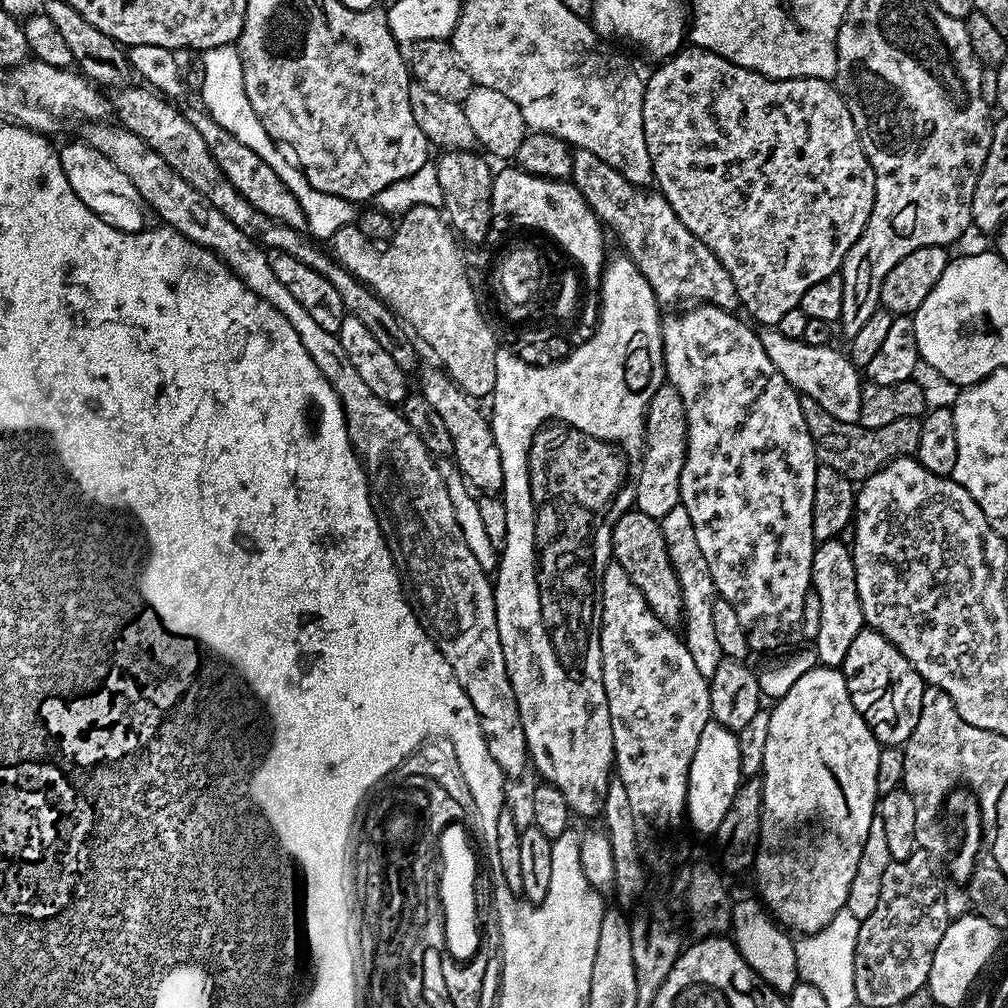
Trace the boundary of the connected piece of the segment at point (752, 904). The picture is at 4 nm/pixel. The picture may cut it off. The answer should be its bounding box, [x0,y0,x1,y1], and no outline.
[730,899,800,994]

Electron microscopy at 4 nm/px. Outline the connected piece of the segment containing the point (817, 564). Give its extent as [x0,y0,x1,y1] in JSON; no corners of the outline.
[811,539,865,669]

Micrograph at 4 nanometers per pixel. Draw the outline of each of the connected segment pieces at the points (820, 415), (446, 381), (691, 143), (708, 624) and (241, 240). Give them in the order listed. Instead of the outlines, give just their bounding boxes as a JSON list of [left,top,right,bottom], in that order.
[[800,396,922,482],[418,366,504,494],[642,46,876,326],[659,505,724,678],[83,122,529,778]]

